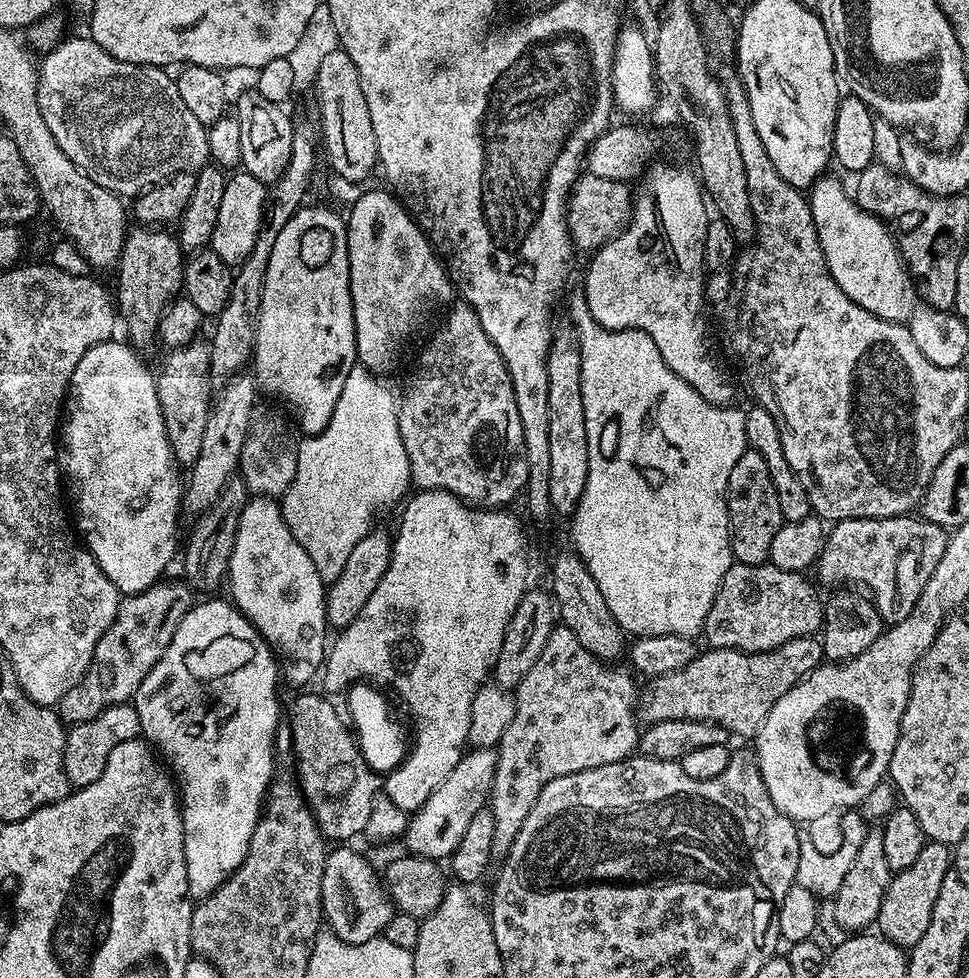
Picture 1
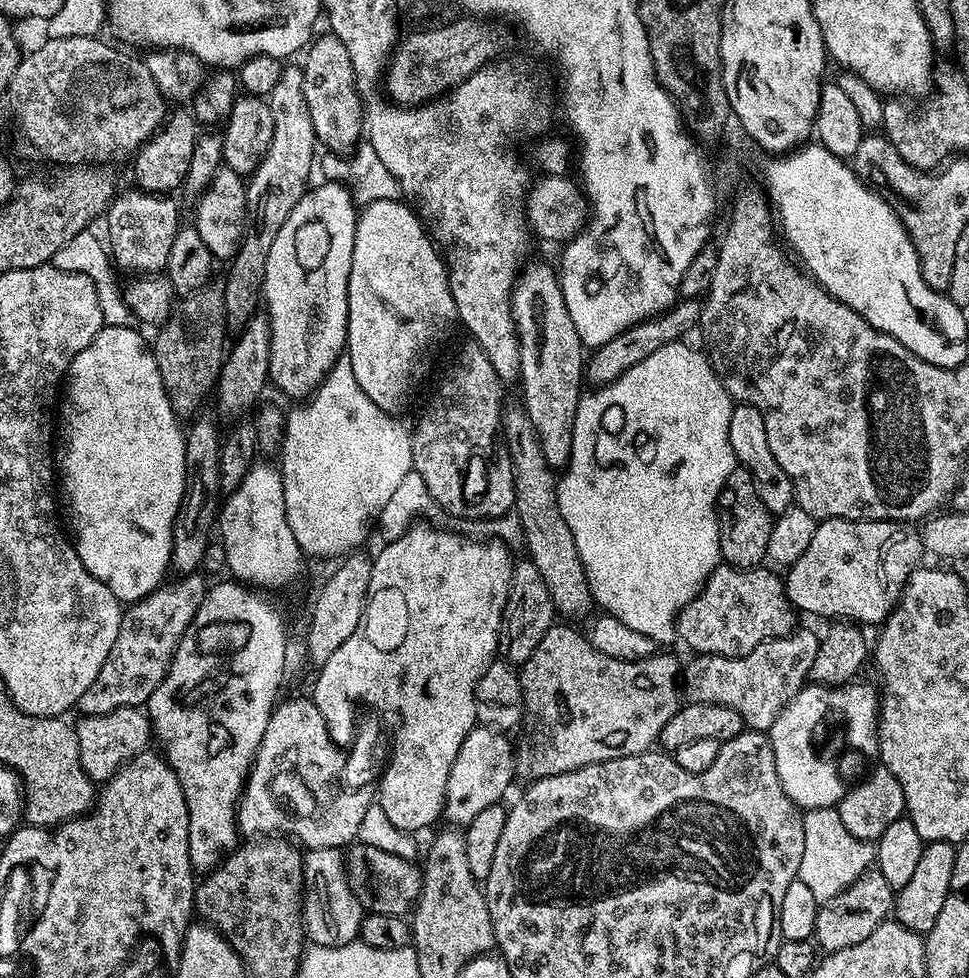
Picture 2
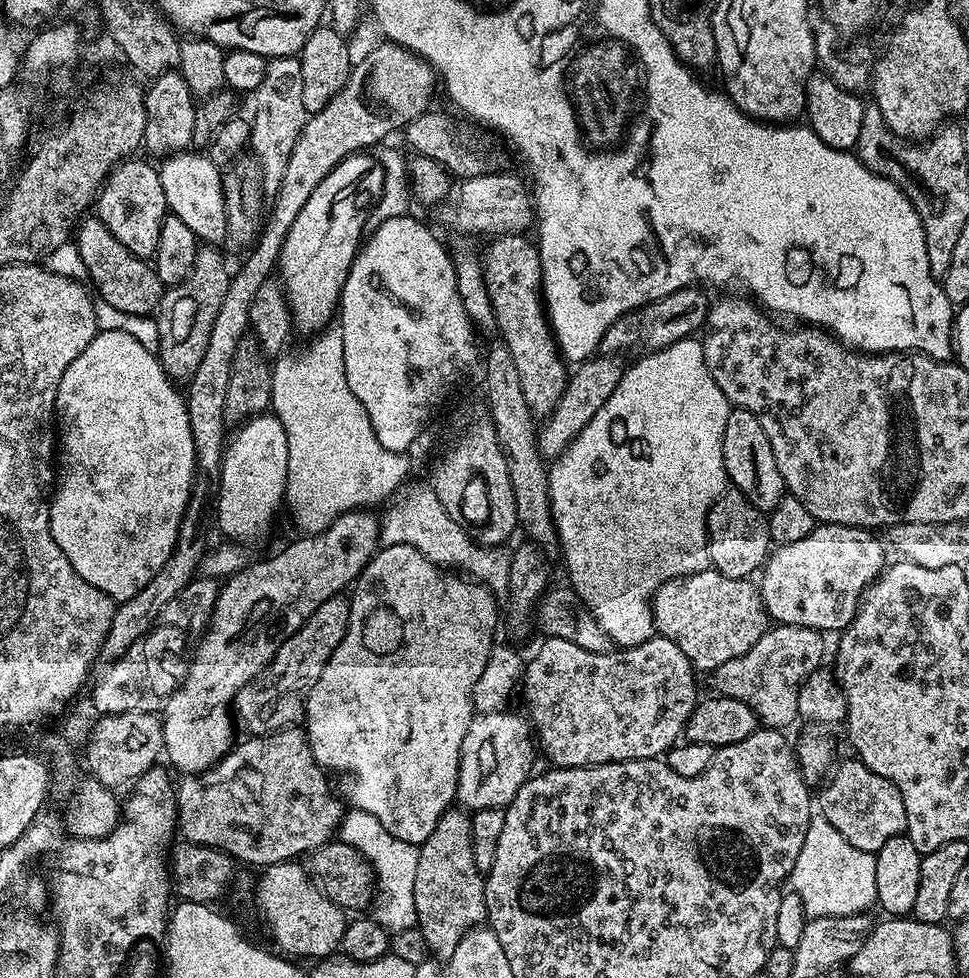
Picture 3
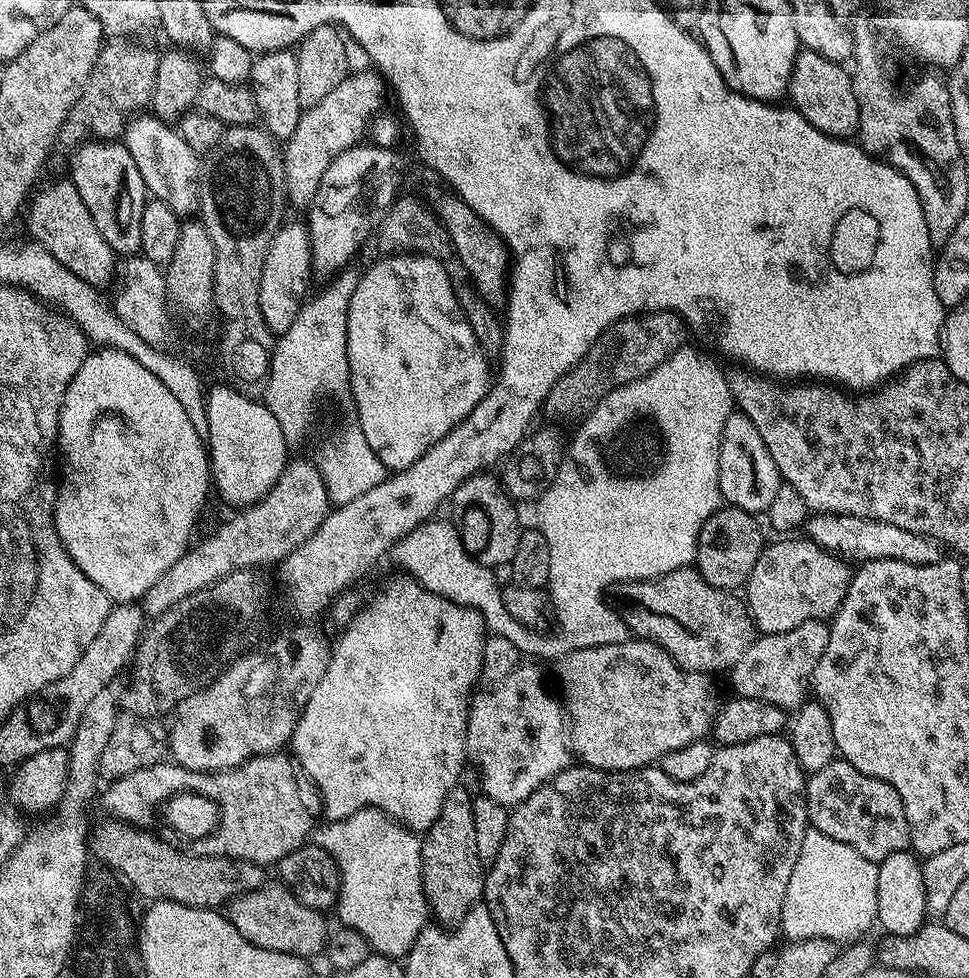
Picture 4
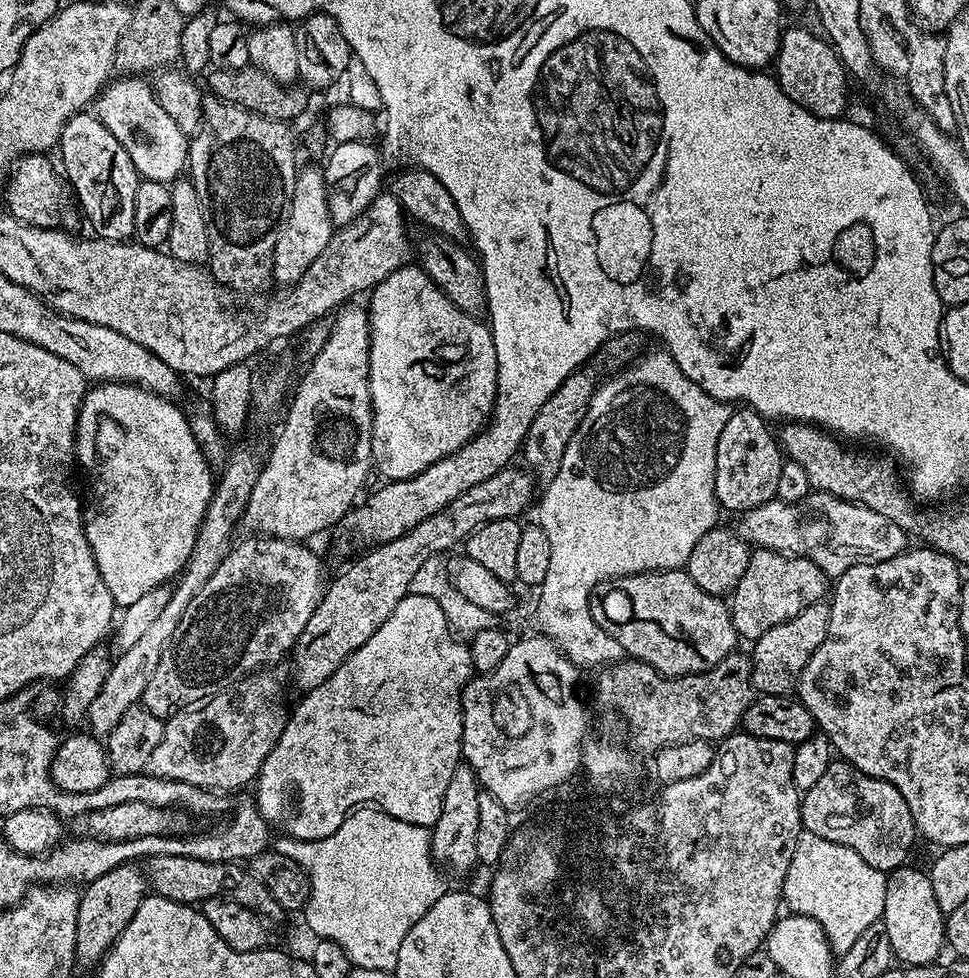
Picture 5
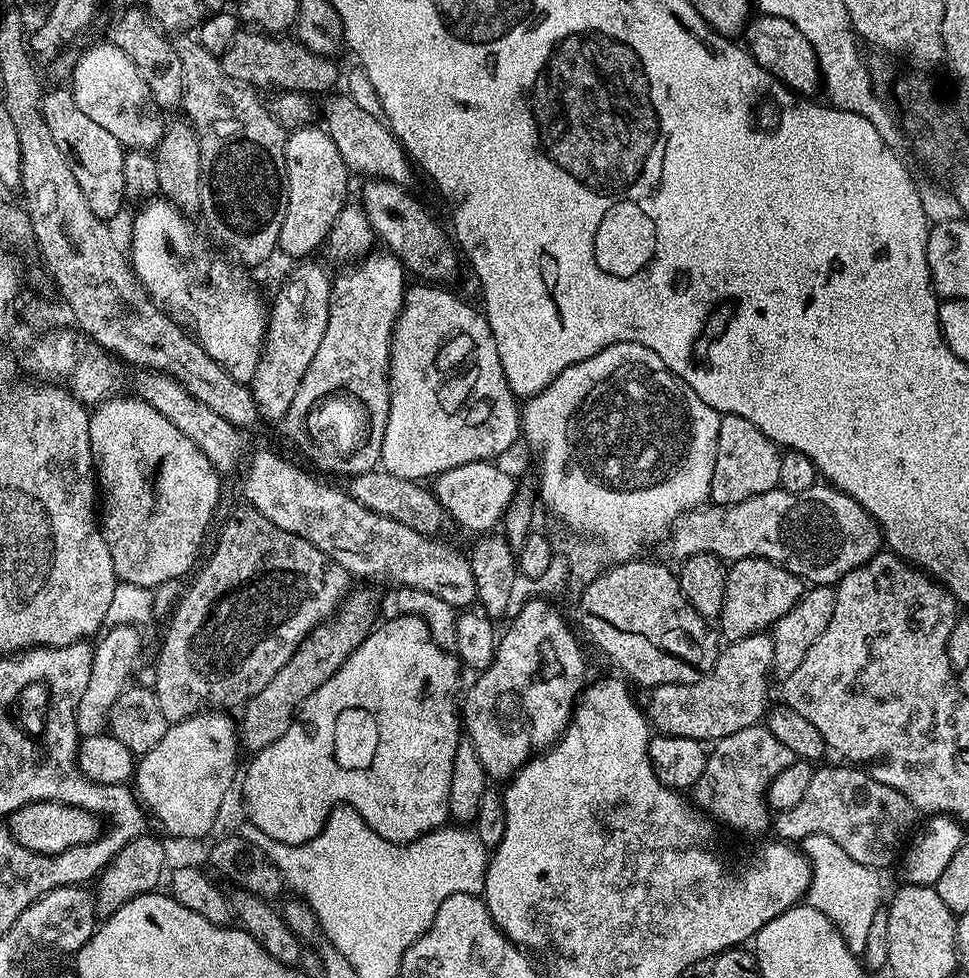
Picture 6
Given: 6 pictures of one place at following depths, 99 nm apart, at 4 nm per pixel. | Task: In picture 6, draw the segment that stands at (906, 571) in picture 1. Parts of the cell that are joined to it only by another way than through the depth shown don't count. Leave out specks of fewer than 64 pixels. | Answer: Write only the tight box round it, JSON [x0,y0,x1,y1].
[718,556,805,642]

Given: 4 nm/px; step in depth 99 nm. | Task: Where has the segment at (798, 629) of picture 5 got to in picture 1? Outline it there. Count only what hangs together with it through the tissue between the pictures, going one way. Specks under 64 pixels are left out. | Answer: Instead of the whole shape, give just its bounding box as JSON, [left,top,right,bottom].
[638,635,824,737]

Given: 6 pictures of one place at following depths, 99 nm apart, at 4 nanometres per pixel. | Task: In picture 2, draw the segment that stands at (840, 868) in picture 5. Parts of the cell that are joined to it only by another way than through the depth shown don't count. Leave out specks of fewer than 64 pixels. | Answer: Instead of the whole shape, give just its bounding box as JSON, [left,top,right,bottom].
[798,810,875,902]

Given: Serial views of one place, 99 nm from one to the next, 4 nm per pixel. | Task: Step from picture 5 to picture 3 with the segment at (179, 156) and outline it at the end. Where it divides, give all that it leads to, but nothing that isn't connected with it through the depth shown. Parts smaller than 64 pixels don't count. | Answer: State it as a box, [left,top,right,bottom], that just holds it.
[158,150,226,246]

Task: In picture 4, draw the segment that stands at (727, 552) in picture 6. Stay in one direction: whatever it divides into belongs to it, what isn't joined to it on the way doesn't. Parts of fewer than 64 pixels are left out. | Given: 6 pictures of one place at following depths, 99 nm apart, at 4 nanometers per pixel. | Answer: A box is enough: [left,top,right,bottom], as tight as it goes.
[806,512,942,564]

